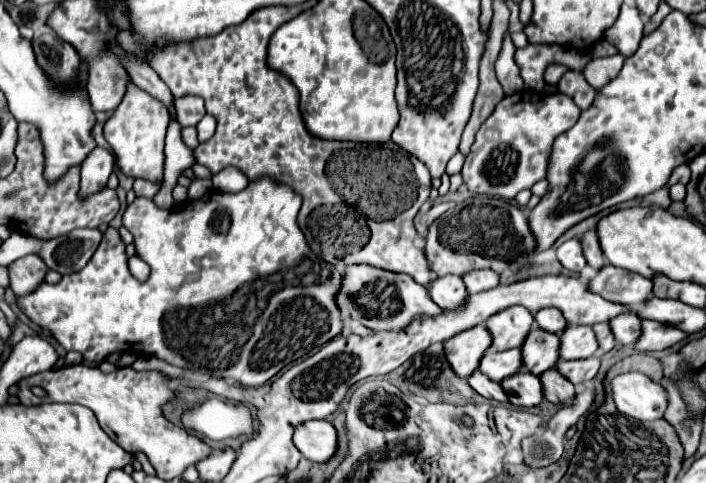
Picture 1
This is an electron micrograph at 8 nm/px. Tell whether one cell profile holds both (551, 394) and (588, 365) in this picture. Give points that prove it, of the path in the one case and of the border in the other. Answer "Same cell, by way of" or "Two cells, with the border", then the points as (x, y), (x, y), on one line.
Two cells, with the border (556, 367), (557, 371), (560, 372), (562, 376), (565, 376), (565, 379), (568, 379), (577, 389)

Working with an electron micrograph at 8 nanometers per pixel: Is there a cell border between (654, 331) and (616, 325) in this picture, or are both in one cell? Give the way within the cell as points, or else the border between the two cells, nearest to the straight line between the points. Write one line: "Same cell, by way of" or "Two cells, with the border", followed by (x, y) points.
Two cells, with the border (634, 347), (636, 345), (636, 342), (640, 339), (642, 333), (641, 319)

